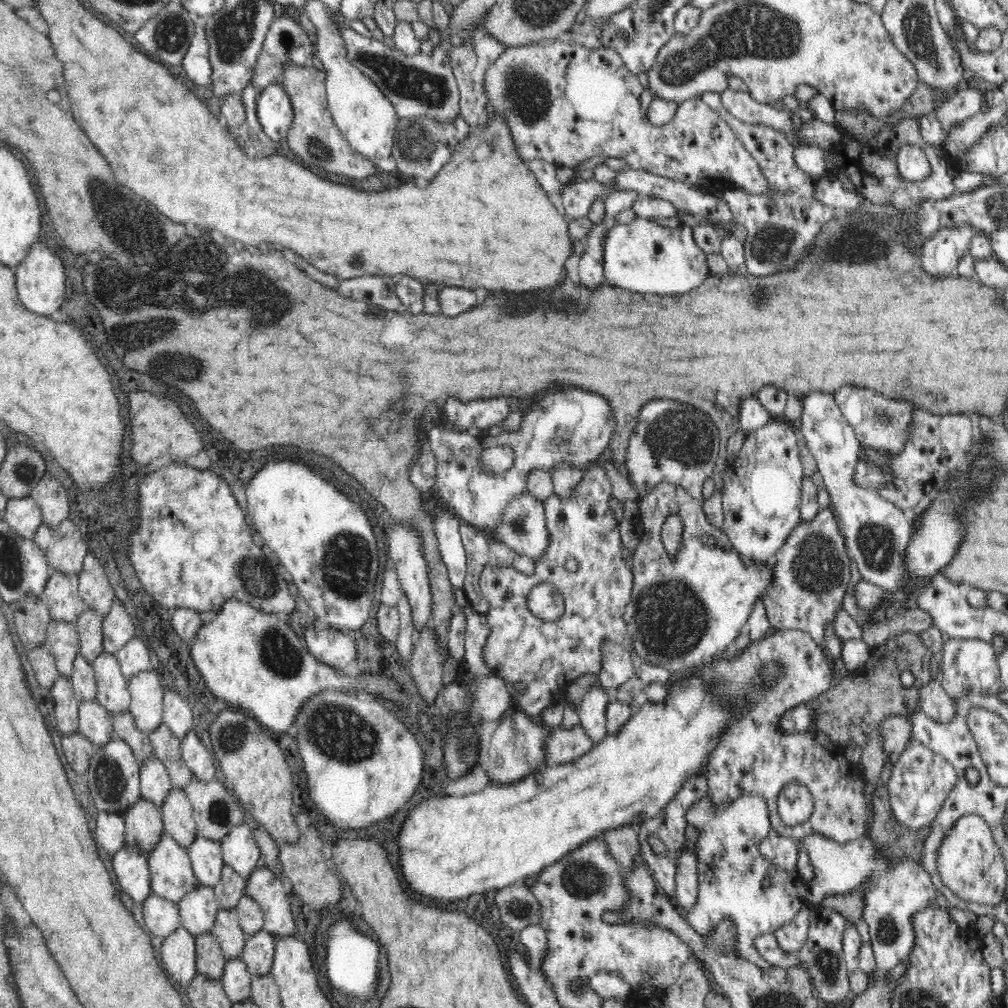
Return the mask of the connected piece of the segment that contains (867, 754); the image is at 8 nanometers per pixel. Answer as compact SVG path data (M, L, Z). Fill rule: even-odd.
M908 631L908 632L905 632L905 633L902 633L902 634L896 634L896 636L890 636L890 638L888 638L888 640L886 640L886 642L884 642L884 644L880 644L878 646L874 646L872 647L872 650L871 650L871 655L869 656L868 660L865 662L865 664L859 668L859 673L858 672L852 672L850 673L850 680L846 680L846 684L842 684L842 682L840 682L840 684L833 684L833 686L828 689L826 692L823 692L820 696L817 696L816 698L813 698L812 700L810 701L806 701L804 703L807 703L808 705L811 705L812 706L812 709L814 709L814 722L813 722L813 729L820 732L820 733L823 733L824 735L826 736L829 736L830 740L832 740L832 742L836 742L836 744L839 744L839 745L843 745L845 744L846 741L854 741L857 745L859 745L860 747L863 748L863 756L862 756L862 765L863 768L865 769L865 775L864 775L864 795L866 795L866 806L867 806L867 811L866 811L866 828L865 828L865 831L864 831L864 836L868 836L870 831L871 831L871 826L872 826L872 822L873 822L873 810L874 810L874 807L873 807L873 804L872 804L872 799L873 799L873 792L876 788L876 784L878 784L878 782L880 782L880 772L882 771L882 768L884 768L884 764L887 762L887 759L885 758L885 754L883 753L883 740L882 740L882 735L880 735L880 723L884 722L884 720L888 719L889 717L896 717L898 716L899 714L905 712L906 714L910 714L912 712L915 712L916 710L919 710L919 691L917 690L917 686L920 684L920 683L923 683L923 684L926 684L928 681L932 681L934 679L932 679L931 675L930 675L930 657L931 657L931 653L932 653L932 650L926 646L923 645L923 643L921 642L921 638L919 637L919 635L914 632L914 631ZM904 667L907 667L907 668L910 668L910 670L912 672L914 672L914 674L916 675L916 680L917 680L917 685L913 685L913 686L910 686L910 687L904 687L904 685L902 685L902 683L900 682L900 679L899 679L899 673L898 671L902 670Z

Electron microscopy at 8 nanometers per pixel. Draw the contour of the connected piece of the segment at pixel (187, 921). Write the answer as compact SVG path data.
M200 884L182 900L179 900L176 906L181 918L181 926L194 938L212 930L220 909L214 888Z

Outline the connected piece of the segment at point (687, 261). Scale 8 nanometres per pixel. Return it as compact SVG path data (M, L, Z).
M636 216L630 224L616 224L604 245L604 283L635 295L682 297L709 278L706 253L694 241L693 221L669 227L658 220Z

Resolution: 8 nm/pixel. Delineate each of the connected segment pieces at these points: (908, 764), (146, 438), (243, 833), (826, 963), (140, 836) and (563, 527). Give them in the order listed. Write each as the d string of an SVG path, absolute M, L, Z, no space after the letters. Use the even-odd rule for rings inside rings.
M908 739L906 749L893 765L892 777L887 785L894 818L908 829L930 826L957 780L957 773L946 759L922 747L918 741Z
M130 392L128 394L128 414L130 414L130 436L132 436L132 458L138 464L150 464L162 454L190 456L198 454L204 444L192 422L184 412L178 412L178 406L168 398L158 398L150 392Z
M253 823L237 824L221 840L224 865L230 866L242 878L248 878L256 868L260 849L252 835Z
M822 906L819 908L812 907L809 912L809 921L807 941L800 951L786 952L782 950L777 942L775 933L754 938L754 947L758 949L758 953L762 955L766 962L775 967L786 968L794 965L804 965L808 975L810 975L812 986L815 986L813 989L816 998L828 1003L839 1003L847 998L850 991L852 991L849 985L849 970L847 969L844 951L842 950L842 934L844 934L849 922L838 911Z
M142 798L122 812L125 818L125 844L140 854L152 852L163 833L161 807Z
M592 463L583 471L582 480L567 497L558 497L552 493L543 502L550 542L546 554L535 561L535 573L525 575L522 572L505 571L501 566L493 566L484 569L479 578L482 593L490 605L490 610L485 614L491 631L483 646L484 662L492 673L504 679L510 686L516 682L524 682L525 691L521 695L514 695L515 707L531 718L536 718L548 706L562 701L569 684L580 675L599 674L602 642L614 640L631 649L624 612L632 598L634 575L629 562L622 559L623 545L620 541L619 523L608 505L610 498L612 498L612 485L606 471ZM566 560L576 560L578 568L570 572L566 568ZM541 582L554 584L554 587L564 595L564 614L554 622L534 616L527 605L530 591Z

